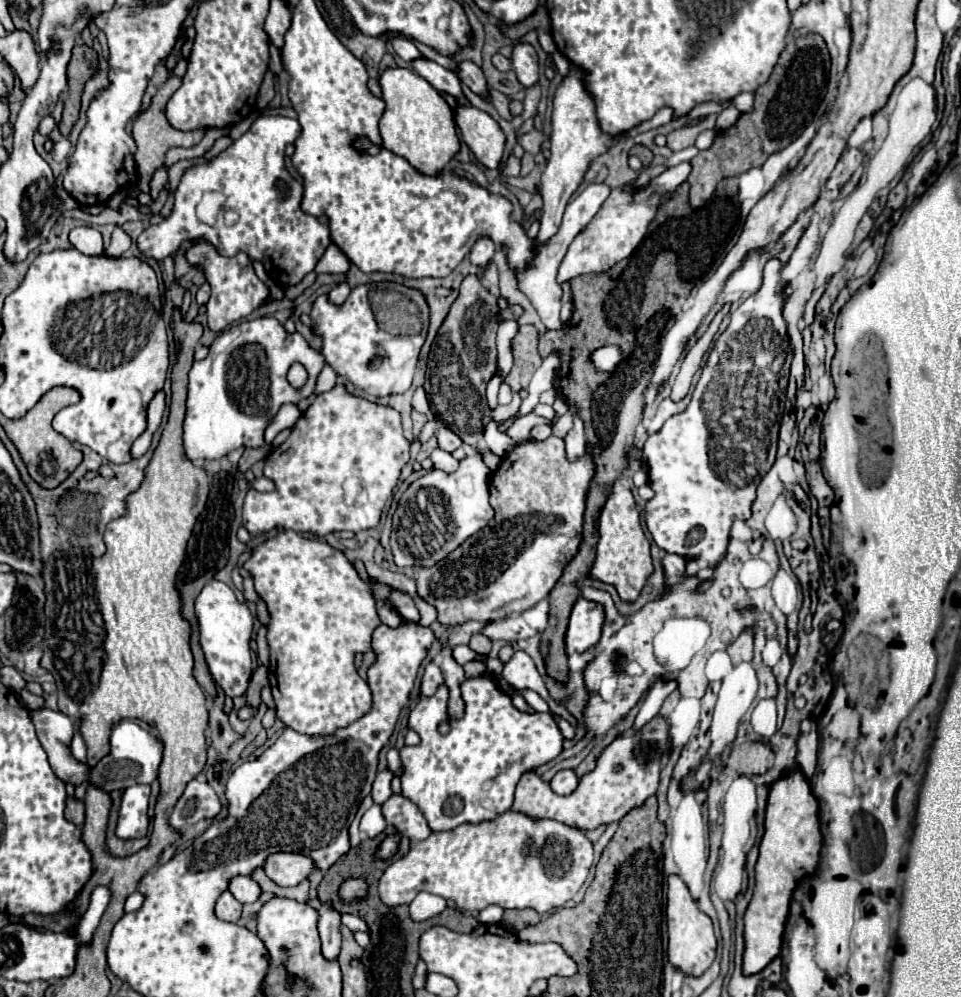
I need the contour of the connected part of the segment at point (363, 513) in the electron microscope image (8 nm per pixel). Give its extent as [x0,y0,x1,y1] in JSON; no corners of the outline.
[243,386,411,536]

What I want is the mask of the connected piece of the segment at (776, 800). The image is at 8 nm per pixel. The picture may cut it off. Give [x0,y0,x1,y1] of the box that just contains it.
[743,770,821,974]

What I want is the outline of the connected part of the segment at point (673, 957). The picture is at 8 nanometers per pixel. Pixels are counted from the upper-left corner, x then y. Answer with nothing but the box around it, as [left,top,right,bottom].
[667,874,717,976]

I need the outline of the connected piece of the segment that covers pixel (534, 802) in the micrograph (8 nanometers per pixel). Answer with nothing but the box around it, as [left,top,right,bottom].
[511,716,667,828]

